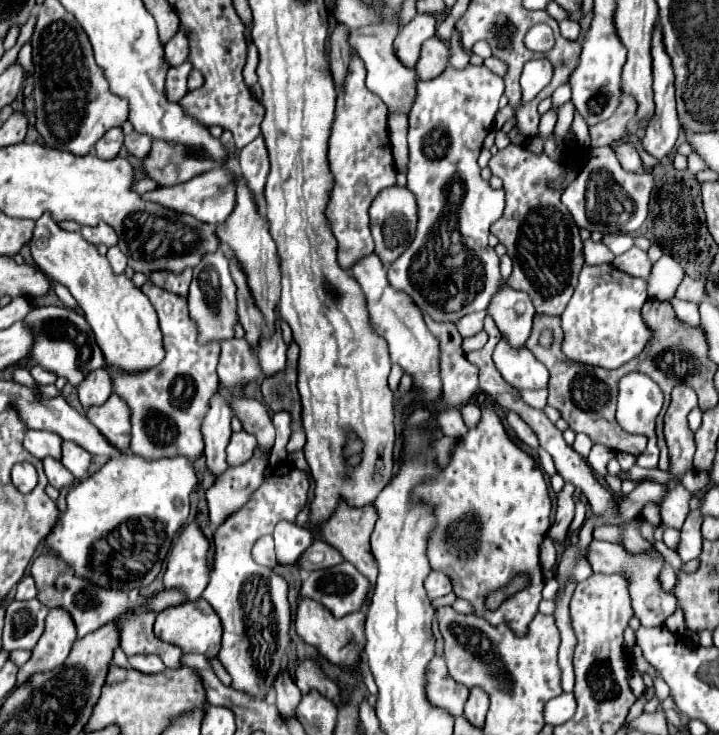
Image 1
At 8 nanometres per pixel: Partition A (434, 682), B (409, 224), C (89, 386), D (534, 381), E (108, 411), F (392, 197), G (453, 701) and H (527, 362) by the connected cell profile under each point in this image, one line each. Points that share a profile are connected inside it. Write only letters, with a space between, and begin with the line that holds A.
A G
B F
C
D H
E

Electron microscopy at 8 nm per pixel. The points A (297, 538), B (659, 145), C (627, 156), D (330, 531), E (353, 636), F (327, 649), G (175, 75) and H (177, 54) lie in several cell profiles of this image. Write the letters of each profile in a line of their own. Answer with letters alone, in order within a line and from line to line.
A
B
C
D
E F
G
H

